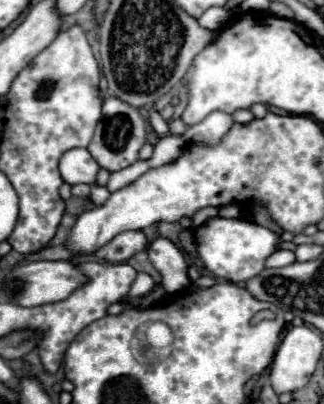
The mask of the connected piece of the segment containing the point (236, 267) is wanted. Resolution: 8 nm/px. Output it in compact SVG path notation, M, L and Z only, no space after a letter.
M212 216L194 230L194 240L196 240L198 256L204 262L204 266L214 276L236 284L236 282L246 282L264 270L266 258L272 252L276 252L280 244L280 234L248 220Z

